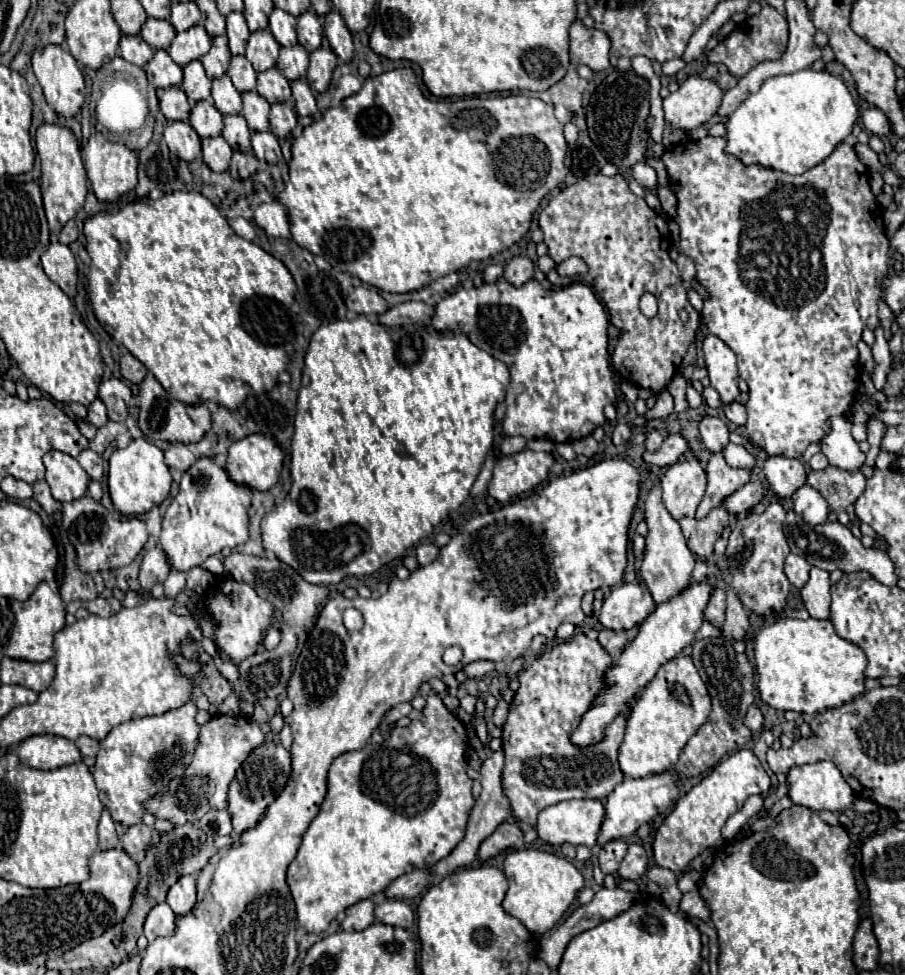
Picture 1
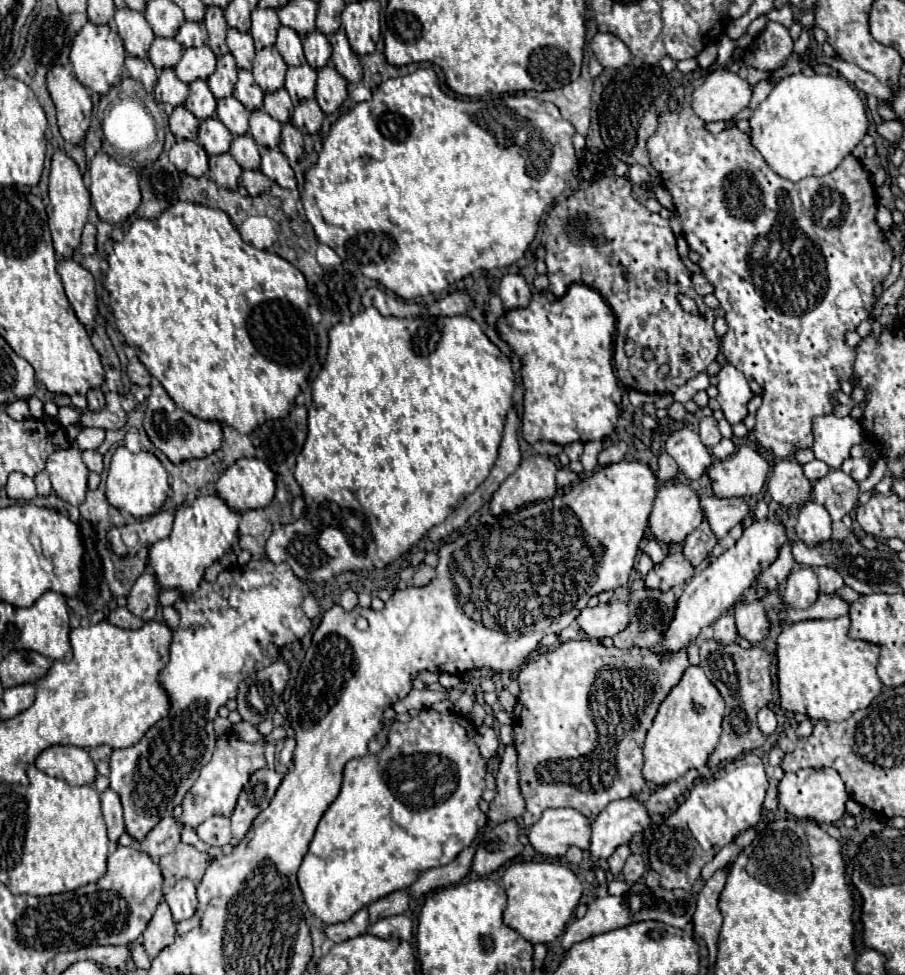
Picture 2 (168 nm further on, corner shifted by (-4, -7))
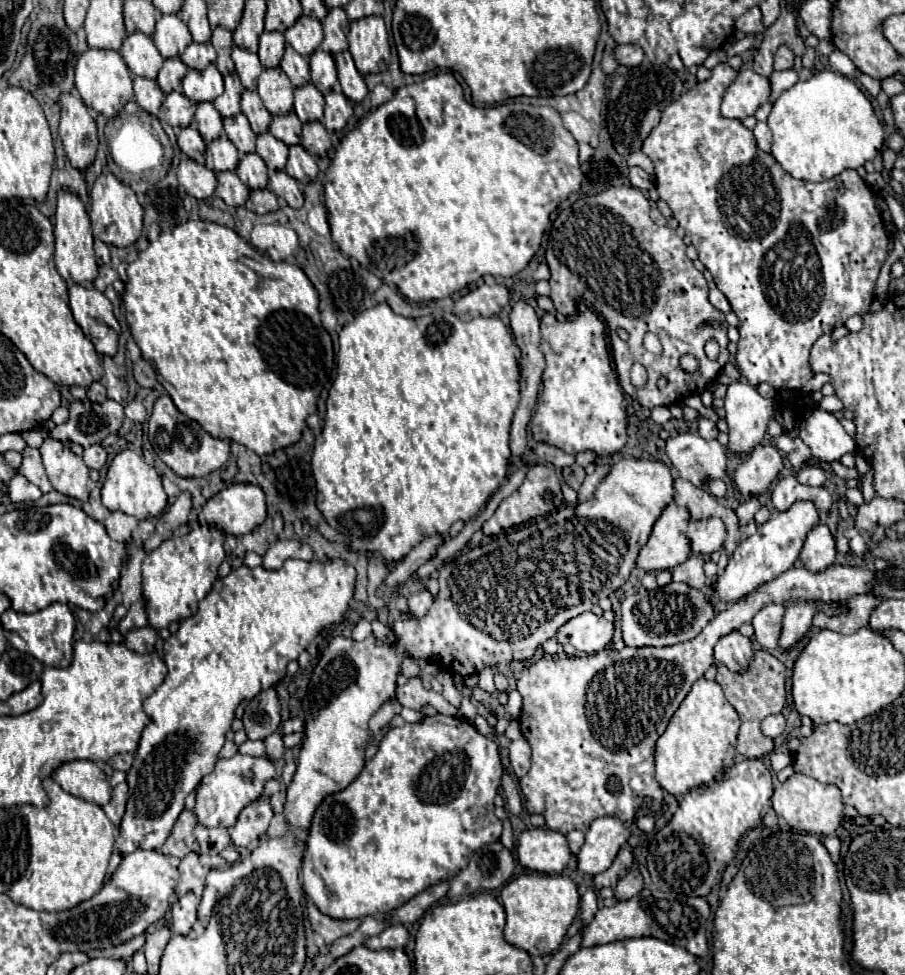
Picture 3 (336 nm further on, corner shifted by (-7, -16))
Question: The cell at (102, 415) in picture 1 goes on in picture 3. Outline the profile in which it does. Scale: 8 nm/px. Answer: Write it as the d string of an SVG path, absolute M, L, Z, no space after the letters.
M94 382L88 386L88 398L92 402L104 402L106 400L106 388L100 382Z

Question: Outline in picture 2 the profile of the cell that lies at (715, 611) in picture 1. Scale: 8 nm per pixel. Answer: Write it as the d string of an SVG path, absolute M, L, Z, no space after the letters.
M731 613L721 615L721 617L713 623L713 637L715 637L715 641L719 641L719 643L723 643L723 645L737 641L735 619L733 619Z

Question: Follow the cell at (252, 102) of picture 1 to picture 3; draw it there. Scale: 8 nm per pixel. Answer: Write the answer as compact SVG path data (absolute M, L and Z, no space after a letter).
M270 132L260 134L256 142L256 154L266 162L268 170L278 170L286 166L286 144L276 140Z

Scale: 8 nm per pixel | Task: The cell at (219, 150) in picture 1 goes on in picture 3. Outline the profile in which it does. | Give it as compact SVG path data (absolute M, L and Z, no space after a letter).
M218 172L218 186L216 186L216 196L220 196L228 206L244 206L250 190L242 180L236 176L236 172Z

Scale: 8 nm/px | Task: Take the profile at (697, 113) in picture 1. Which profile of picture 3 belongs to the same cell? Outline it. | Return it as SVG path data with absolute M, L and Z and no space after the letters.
M742 66L736 82L726 90L722 98L722 116L744 120L752 116L770 98L770 80L758 76L754 70Z

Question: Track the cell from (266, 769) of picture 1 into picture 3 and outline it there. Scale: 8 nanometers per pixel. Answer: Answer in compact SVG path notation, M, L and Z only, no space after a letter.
M258 798L256 802L252 802L250 806L246 806L236 824L228 828L232 844L234 846L252 846L268 828L270 818L272 818L272 808L270 802L266 798Z

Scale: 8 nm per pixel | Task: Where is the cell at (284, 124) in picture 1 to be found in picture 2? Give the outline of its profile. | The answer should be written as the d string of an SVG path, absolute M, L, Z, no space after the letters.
M285 123L281 129L279 149L283 151L283 155L287 155L291 163L299 161L303 157L303 133L295 125Z

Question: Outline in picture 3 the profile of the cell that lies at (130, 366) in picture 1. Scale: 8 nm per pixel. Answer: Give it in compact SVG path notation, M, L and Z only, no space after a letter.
M138 360L134 364L134 378L144 388L152 388L156 384L156 372L150 366L150 362L146 362L146 360Z

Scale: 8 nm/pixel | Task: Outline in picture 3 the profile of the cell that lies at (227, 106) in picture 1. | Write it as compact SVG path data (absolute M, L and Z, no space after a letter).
M238 114L234 118L224 120L224 132L230 138L230 142L238 148L240 154L250 154L254 152L254 140L256 134L250 128L250 122L246 120L244 114Z

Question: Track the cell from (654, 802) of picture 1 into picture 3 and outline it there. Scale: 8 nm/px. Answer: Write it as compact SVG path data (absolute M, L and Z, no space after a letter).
M598 818L592 822L590 830L586 832L586 840L576 854L578 872L596 876L610 868L612 860L616 858L622 844L628 840L628 830L616 818Z

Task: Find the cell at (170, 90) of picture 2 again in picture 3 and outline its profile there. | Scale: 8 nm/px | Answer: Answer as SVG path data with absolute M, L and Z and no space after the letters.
M172 92L164 98L160 118L172 128L186 128L194 118L194 108L196 104L192 104L182 92Z

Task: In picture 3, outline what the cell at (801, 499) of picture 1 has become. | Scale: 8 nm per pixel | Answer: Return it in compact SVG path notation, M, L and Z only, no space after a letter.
M822 524L814 526L808 532L808 538L800 552L800 560L804 562L804 568L808 572L824 572L828 566L834 564L834 558L836 558L834 536L826 526Z

